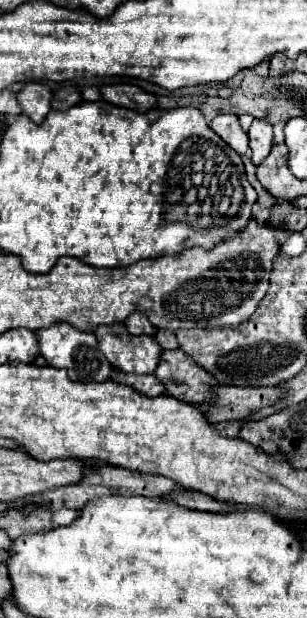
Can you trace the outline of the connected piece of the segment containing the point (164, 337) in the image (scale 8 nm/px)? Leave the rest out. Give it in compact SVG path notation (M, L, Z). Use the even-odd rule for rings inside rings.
M159 330L159 332L157 332L157 340L159 340L159 344L161 344L165 350L175 350L175 348L179 348L177 336L175 336L171 330Z

